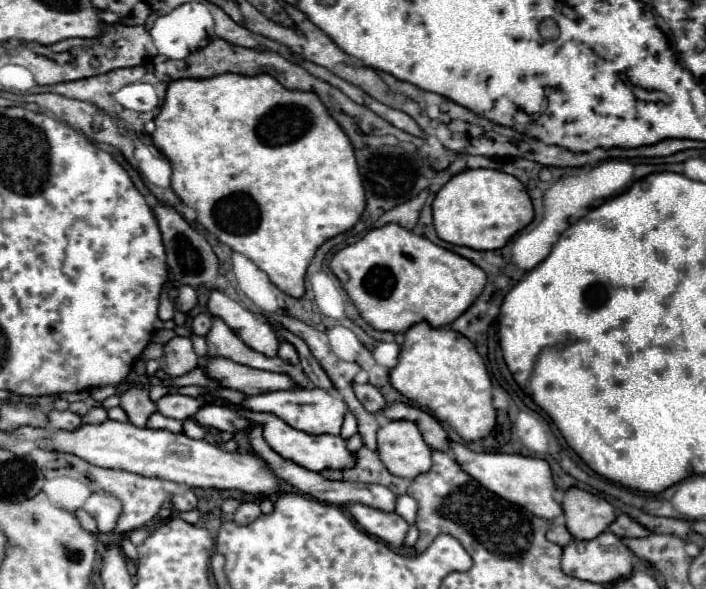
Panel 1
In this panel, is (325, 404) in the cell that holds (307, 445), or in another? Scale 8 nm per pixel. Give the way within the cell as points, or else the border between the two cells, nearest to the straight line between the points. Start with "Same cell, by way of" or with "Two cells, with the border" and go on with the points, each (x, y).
Two cells, with the border (262, 413), (275, 414), (278, 418), (284, 420), (286, 424), (292, 426), (292, 428), (302, 430), (302, 432), (307, 432), (308, 434), (340, 435)

